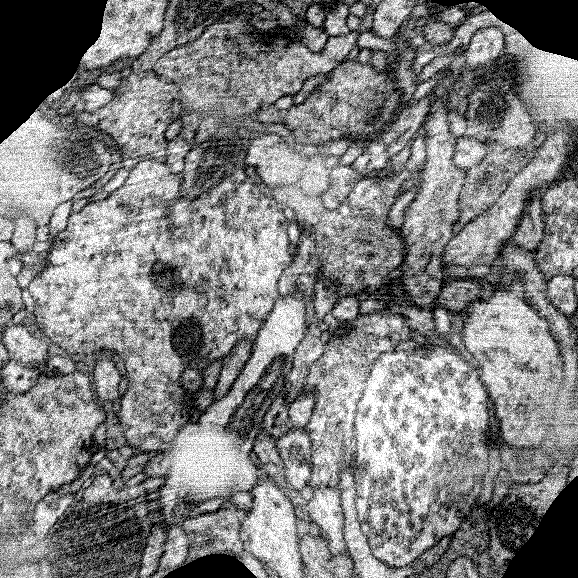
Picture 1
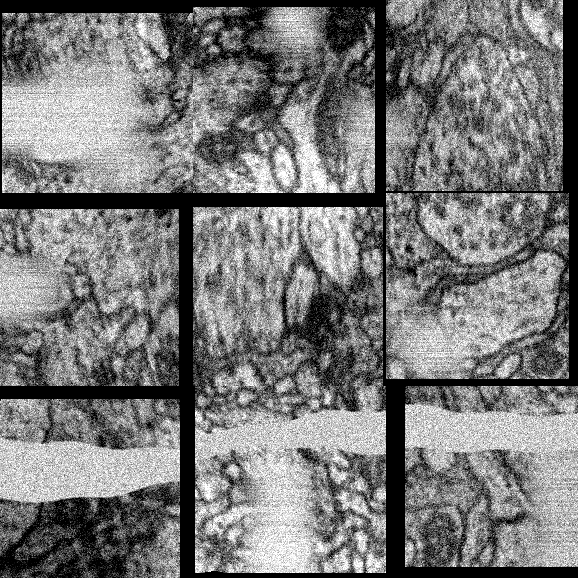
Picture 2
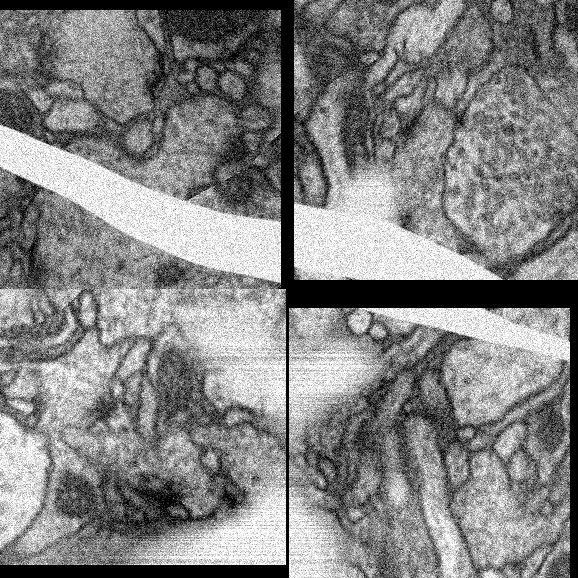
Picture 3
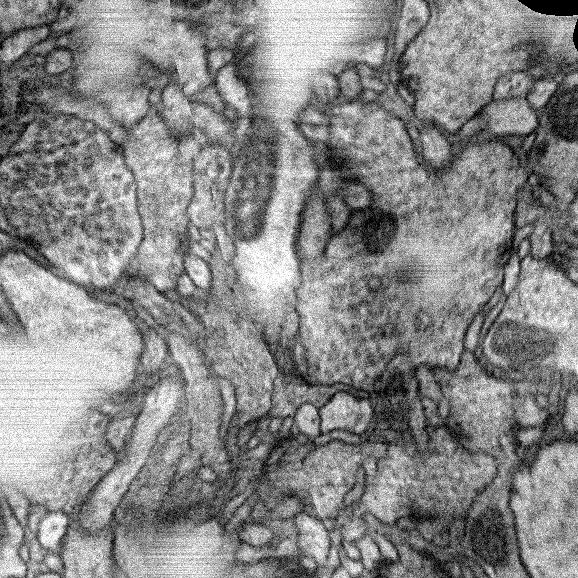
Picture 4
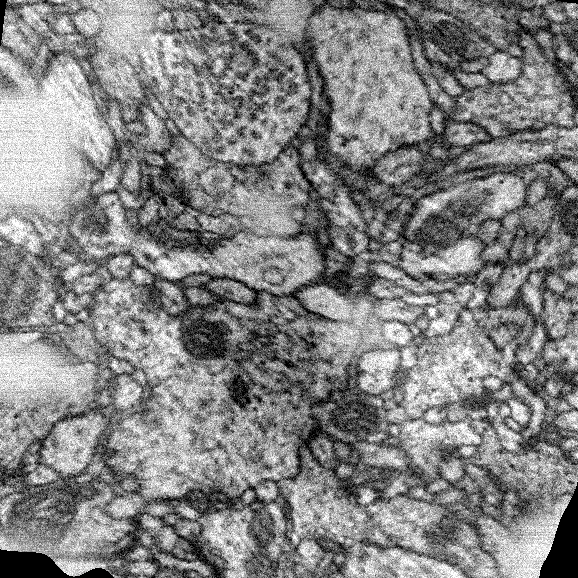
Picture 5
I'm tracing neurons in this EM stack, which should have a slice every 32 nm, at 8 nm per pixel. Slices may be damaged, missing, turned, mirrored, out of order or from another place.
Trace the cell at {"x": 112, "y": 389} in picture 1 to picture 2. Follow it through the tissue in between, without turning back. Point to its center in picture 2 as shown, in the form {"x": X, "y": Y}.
{"x": 154, "y": 111}

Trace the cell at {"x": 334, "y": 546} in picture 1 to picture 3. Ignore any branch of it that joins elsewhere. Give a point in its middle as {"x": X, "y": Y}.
{"x": 450, "y": 87}

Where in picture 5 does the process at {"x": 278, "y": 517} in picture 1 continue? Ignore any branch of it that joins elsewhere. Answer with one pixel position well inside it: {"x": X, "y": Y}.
{"x": 71, "y": 105}

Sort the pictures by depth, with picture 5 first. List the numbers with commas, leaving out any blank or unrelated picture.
5, 2, 3, 4, 1

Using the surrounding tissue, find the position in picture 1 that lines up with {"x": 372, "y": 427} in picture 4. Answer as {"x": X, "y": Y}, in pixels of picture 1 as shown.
{"x": 258, "y": 134}

